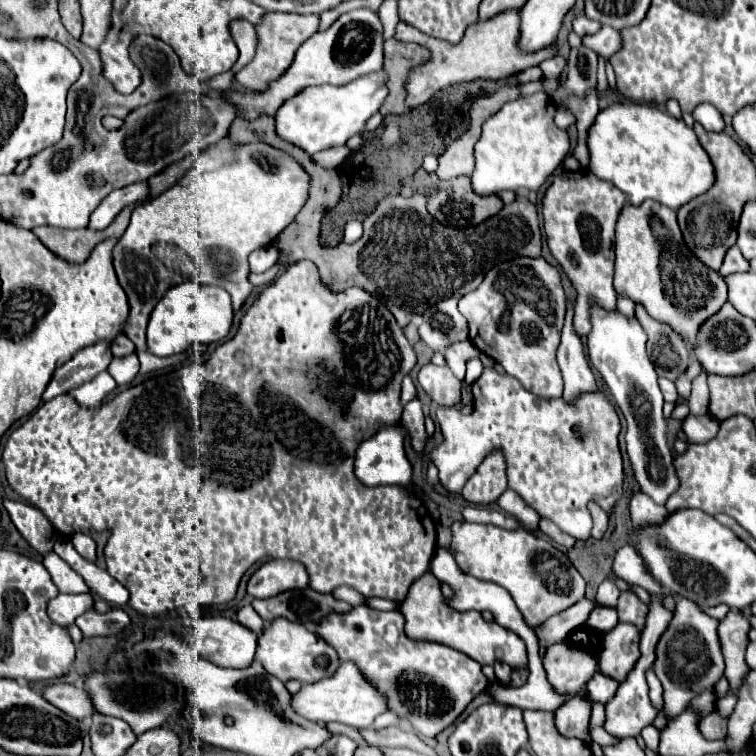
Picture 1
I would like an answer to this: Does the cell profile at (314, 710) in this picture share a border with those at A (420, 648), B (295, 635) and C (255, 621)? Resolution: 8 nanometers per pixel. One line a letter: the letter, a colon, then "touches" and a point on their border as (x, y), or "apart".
A: touches (369, 680)
B: touches (324, 677)
C: apart

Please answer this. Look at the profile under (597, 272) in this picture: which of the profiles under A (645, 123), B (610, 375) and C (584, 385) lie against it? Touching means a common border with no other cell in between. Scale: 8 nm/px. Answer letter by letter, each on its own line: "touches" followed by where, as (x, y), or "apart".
A: touches (610, 182)
B: touches (590, 315)
C: touches (574, 324)

